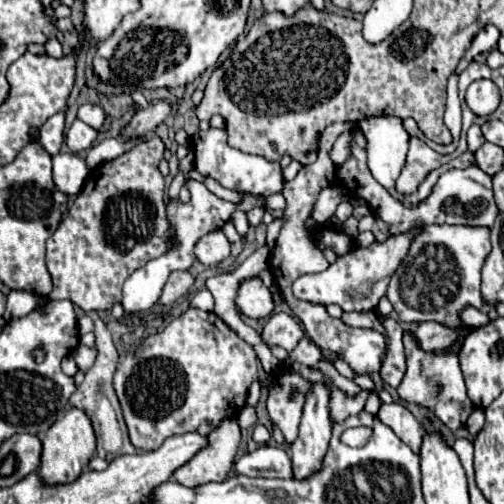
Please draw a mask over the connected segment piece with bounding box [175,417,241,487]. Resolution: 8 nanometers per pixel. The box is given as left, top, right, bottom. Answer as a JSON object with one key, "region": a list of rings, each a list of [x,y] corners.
{"region":[[[225,417],[213,433],[207,435],[207,445],[201,453],[193,455],[175,473],[175,481],[185,487],[203,485],[209,481],[223,481],[233,467],[235,453],[241,443],[241,431],[237,417]]]}

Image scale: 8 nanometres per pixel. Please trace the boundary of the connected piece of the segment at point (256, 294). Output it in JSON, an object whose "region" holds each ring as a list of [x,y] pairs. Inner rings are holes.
{"region":[[[261,277],[245,279],[245,281],[239,285],[235,303],[237,303],[237,307],[239,307],[241,313],[245,313],[247,317],[253,317],[253,319],[267,317],[267,315],[271,315],[271,311],[273,311],[271,291],[263,285]]]}

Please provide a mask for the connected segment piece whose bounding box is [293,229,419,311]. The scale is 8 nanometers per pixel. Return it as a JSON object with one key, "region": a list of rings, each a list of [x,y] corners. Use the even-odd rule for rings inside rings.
{"region":[[[413,229],[409,233],[401,233],[395,237],[389,237],[385,243],[373,243],[369,247],[355,247],[351,249],[345,257],[337,257],[337,261],[333,265],[329,265],[325,271],[321,273],[313,273],[313,275],[303,275],[293,283],[293,295],[301,301],[311,301],[311,303],[319,303],[319,305],[339,305],[343,311],[375,311],[379,299],[385,295],[387,285],[391,275],[395,273],[395,269],[401,265],[401,259],[407,255],[409,243],[415,237],[419,229]]]}

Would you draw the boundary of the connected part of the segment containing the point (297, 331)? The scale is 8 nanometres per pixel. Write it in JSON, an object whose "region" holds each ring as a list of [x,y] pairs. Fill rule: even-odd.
{"region":[[[275,313],[275,315],[267,321],[267,325],[265,325],[261,337],[263,337],[263,341],[265,341],[269,347],[279,345],[279,347],[283,347],[287,353],[291,353],[291,351],[297,347],[297,343],[303,339],[303,329],[301,329],[301,325],[293,319],[293,315],[289,315],[289,313]]]}

